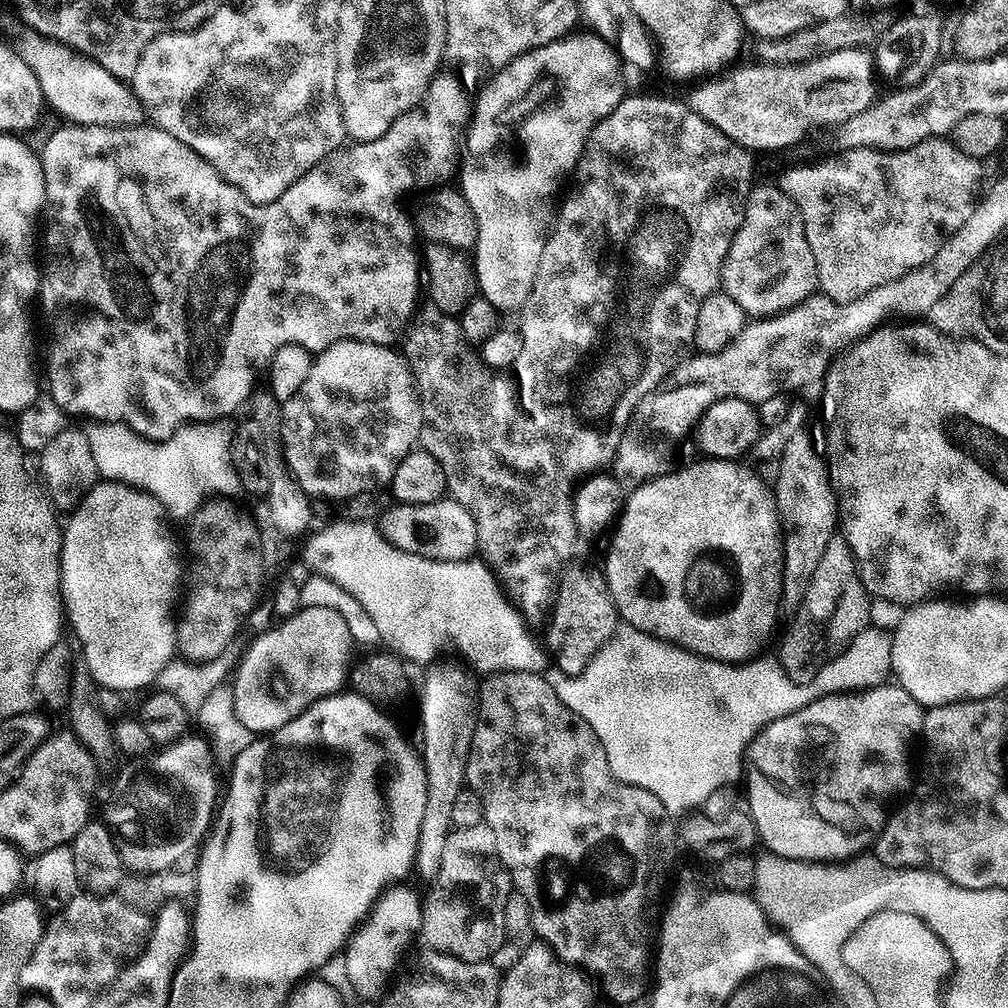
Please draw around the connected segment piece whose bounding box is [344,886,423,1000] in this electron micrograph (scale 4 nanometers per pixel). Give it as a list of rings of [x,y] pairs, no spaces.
[[[405,886],[389,889],[383,902],[377,903],[361,927],[346,946],[344,957],[350,982],[359,999],[381,999],[391,985],[390,978],[399,964],[414,936],[419,935],[423,927],[423,905],[416,893]]]

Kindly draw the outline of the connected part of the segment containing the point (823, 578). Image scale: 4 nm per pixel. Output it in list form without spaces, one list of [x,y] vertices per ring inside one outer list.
[[[839,534],[832,536],[830,542],[826,542],[826,551],[814,569],[814,578],[810,578],[810,586],[806,586],[804,601],[791,617],[793,620],[788,633],[780,640],[778,659],[788,677],[799,684],[810,683],[822,666],[842,654],[846,646],[854,642],[856,635],[869,627],[871,603],[873,601],[856,572],[856,560],[848,543]]]

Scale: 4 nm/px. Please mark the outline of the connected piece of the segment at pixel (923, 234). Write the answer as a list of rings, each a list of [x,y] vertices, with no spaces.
[[[920,138],[911,144],[909,148],[898,149],[896,151],[884,151],[878,148],[847,148],[842,152],[836,152],[833,156],[828,156],[825,160],[816,160],[813,164],[796,164],[793,168],[788,168],[778,179],[778,186],[791,198],[794,206],[802,214],[802,226],[806,230],[806,242],[810,242],[810,254],[814,254],[814,266],[816,267],[816,282],[819,291],[825,296],[829,296],[834,302],[845,304],[862,299],[870,290],[878,286],[886,286],[894,283],[898,278],[902,278],[908,272],[915,272],[918,268],[923,268],[931,262],[934,254],[944,245],[948,237],[953,236],[966,222],[970,222],[970,216],[974,214],[978,197],[981,195],[982,187],[980,183],[984,180],[984,168],[979,159],[970,154],[962,154],[958,146],[953,144],[948,138]]]

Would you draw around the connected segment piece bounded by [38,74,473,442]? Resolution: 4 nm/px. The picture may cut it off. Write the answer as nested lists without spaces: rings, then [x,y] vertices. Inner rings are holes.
[[[437,74],[430,82],[430,86],[426,90],[424,99],[420,101],[416,107],[411,108],[402,118],[398,118],[390,126],[390,130],[386,130],[386,134],[382,134],[382,138],[374,138],[363,142],[352,142],[347,146],[341,146],[335,152],[329,154],[327,158],[320,164],[316,164],[306,174],[302,174],[302,178],[298,178],[298,182],[294,182],[294,186],[290,186],[290,190],[286,190],[286,194],[282,194],[274,202],[269,204],[255,204],[250,202],[250,198],[246,198],[246,194],[242,194],[242,190],[238,190],[238,186],[234,186],[230,182],[226,182],[226,178],[222,178],[222,174],[218,174],[218,170],[214,170],[214,166],[210,166],[210,162],[206,162],[206,158],[202,158],[194,150],[190,150],[190,146],[186,146],[186,142],[178,142],[178,138],[174,138],[174,134],[170,134],[166,130],[162,130],[157,126],[137,126],[134,128],[107,128],[106,126],[64,126],[68,128],[60,128],[48,140],[48,148],[40,148],[38,155],[42,162],[42,174],[44,175],[44,198],[48,212],[48,225],[42,228],[42,263],[40,264],[40,291],[38,293],[38,308],[40,304],[40,312],[48,319],[48,332],[52,335],[52,345],[48,348],[48,388],[47,395],[52,396],[54,402],[58,404],[61,410],[69,417],[85,416],[88,422],[99,422],[102,424],[126,424],[133,428],[138,435],[144,436],[147,440],[153,442],[165,442],[171,440],[181,428],[191,425],[193,422],[220,422],[223,416],[228,416],[231,412],[236,412],[248,400],[248,395],[252,392],[252,387],[256,384],[256,379],[261,379],[262,373],[271,365],[273,358],[278,354],[278,350],[282,350],[287,344],[297,344],[306,350],[310,350],[314,354],[326,351],[330,346],[334,346],[343,340],[361,340],[362,342],[371,342],[371,344],[387,344],[395,345],[397,341],[403,337],[414,313],[417,311],[416,290],[422,286],[422,266],[418,261],[418,244],[416,248],[416,240],[418,241],[418,233],[414,227],[413,221],[396,205],[400,195],[408,192],[411,188],[420,188],[419,190],[428,190],[433,186],[443,185],[445,182],[457,175],[458,161],[462,156],[462,137],[465,135],[468,121],[472,115],[473,105],[470,103],[470,96],[464,93],[464,88],[456,80],[451,80],[445,74]]]

